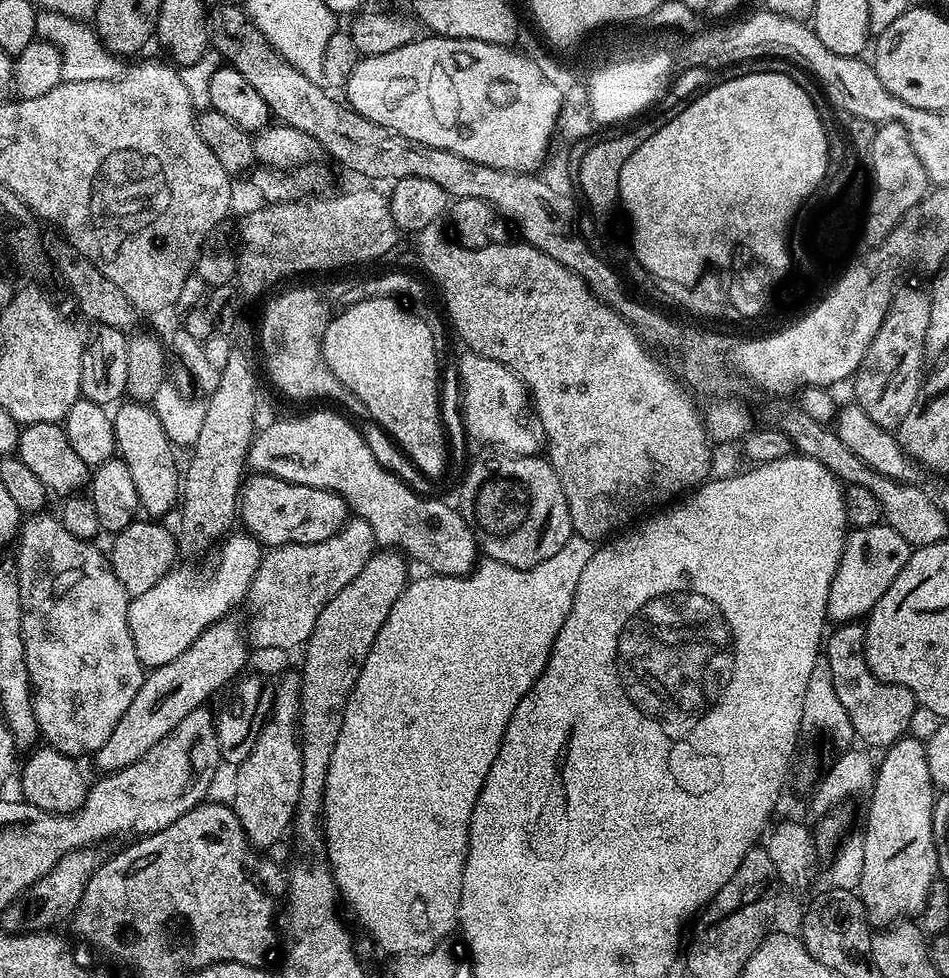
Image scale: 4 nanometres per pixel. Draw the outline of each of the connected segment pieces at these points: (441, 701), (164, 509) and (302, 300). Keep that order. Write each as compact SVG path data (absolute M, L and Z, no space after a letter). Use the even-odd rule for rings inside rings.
M574 534L568 539L566 546L562 546L562 550L554 554L554 558L546 558L546 562L533 568L507 568L496 560L485 559L477 563L467 576L424 574L428 576L421 580L413 579L409 583L400 596L400 601L390 610L390 618L378 632L378 638L374 638L374 646L366 658L366 666L362 666L362 674L358 674L358 682L348 699L342 734L338 734L338 746L334 746L334 758L330 758L322 827L326 841L326 859L336 876L339 895L348 899L361 926L388 954L430 952L443 941L440 939L451 928L453 931L460 910L462 874L468 853L468 831L474 802L478 802L478 794L482 790L486 774L490 774L490 766L494 766L494 758L498 758L506 726L518 702L527 694L530 686L534 686L534 682L548 665L552 647L558 638L558 630L562 630L562 622L566 622L566 614L570 614L570 606L578 590L578 578L586 567L586 562L590 562L593 551L594 544L591 540L584 540Z
M124 402L116 410L112 416L116 451L119 459L130 466L143 515L148 518L164 518L172 507L172 511L177 507L181 499L182 472L180 468L176 469L176 460L172 457L172 440L166 434L158 414L147 403Z
M313 287L292 288L281 296L273 295L271 297L273 300L265 306L264 317L260 320L260 352L264 355L264 368L268 371L273 386L292 400L332 400L336 392L340 394L345 391L342 382L338 382L336 375L324 364L322 342L328 323L324 320L326 314L320 310L320 304L316 300L317 292L318 298L323 298L325 295L323 291Z

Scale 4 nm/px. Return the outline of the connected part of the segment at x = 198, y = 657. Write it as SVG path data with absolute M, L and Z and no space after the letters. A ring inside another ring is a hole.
M225 618L208 625L208 629L198 634L185 652L174 658L174 662L151 669L145 675L138 694L134 694L134 702L130 702L126 714L118 718L118 726L114 726L108 741L96 749L94 759L101 768L99 771L104 774L117 772L138 762L142 754L154 750L154 746L158 746L158 742L162 742L162 738L166 738L166 734L170 734L186 714L205 707L208 699L223 684L231 685L241 675L239 672L248 660L248 652L250 644L245 629L240 629L232 618Z

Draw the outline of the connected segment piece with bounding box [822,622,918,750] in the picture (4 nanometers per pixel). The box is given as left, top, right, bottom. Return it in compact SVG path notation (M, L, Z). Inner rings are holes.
M844 622L827 633L826 643L822 648L823 659L830 666L830 678L834 694L838 694L838 702L842 702L842 710L846 710L846 718L850 718L855 739L861 740L869 749L883 750L889 748L895 740L900 740L911 728L912 719L918 713L918 705L914 694L906 690L906 686L888 684L880 680L870 671L864 657L864 624L860 622Z

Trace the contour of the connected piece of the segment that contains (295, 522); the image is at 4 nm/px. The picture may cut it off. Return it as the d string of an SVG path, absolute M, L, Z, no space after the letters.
M252 474L243 481L239 493L238 520L248 535L255 536L261 545L268 548L280 548L284 544L313 544L326 542L338 530L343 528L350 519L348 503L337 492L320 490L318 486L302 486L294 482L286 482L277 476Z

